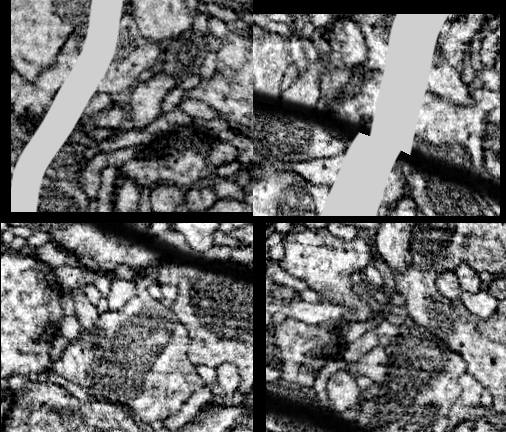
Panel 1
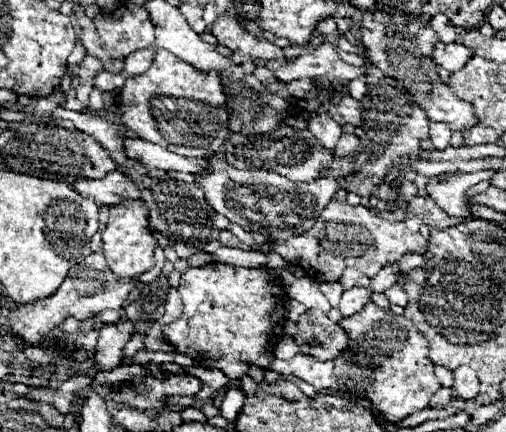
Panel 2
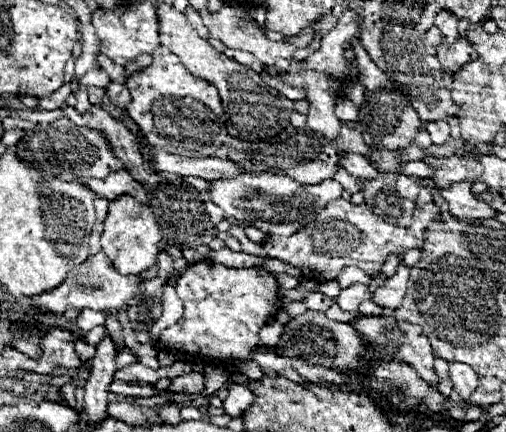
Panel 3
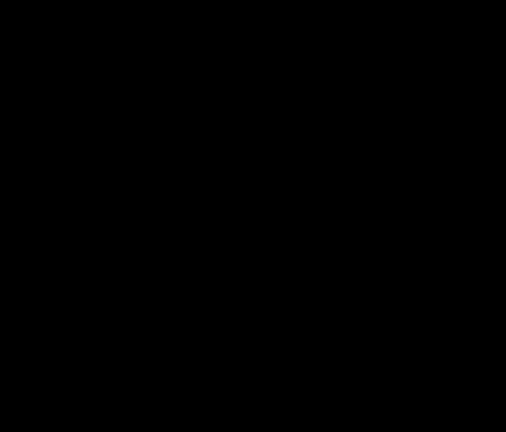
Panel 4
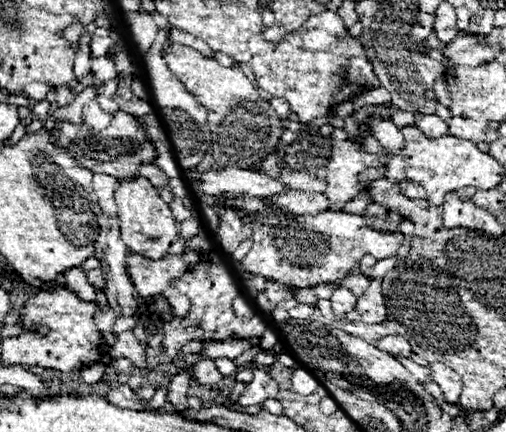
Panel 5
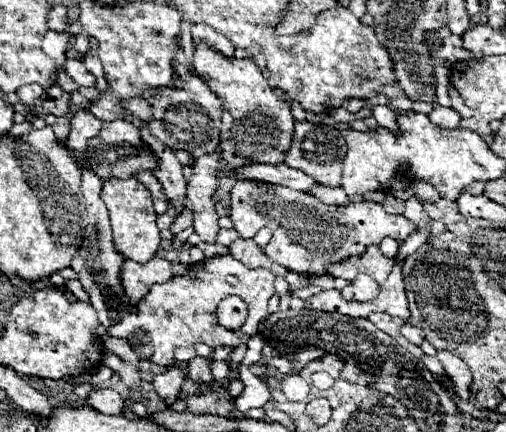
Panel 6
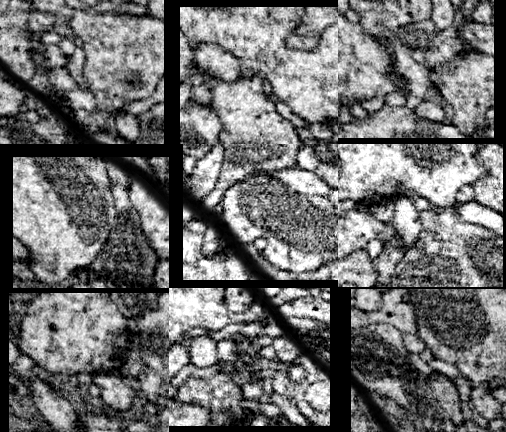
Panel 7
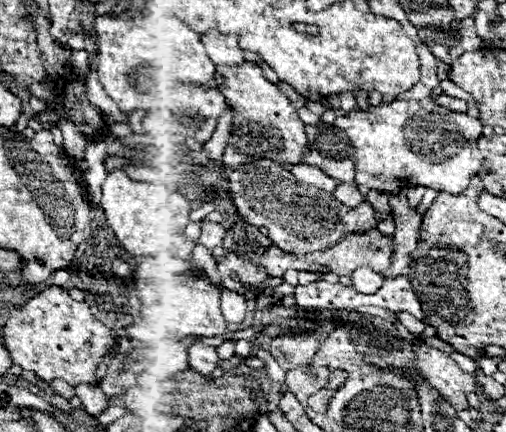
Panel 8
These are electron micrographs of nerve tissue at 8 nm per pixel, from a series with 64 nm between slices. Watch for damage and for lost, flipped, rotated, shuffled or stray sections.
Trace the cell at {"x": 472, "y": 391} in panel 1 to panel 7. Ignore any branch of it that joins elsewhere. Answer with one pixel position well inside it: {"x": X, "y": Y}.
{"x": 426, "y": 111}

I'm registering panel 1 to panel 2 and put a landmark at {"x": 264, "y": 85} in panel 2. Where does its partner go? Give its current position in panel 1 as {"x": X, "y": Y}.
{"x": 284, "y": 331}

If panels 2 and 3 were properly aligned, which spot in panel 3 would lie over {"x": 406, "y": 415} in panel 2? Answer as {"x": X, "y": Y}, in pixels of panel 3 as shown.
{"x": 406, "y": 415}

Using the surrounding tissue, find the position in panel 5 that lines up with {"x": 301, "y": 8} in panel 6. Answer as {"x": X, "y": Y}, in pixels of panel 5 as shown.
{"x": 292, "y": 13}

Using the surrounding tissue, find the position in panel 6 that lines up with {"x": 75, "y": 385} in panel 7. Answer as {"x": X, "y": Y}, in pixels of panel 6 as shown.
{"x": 58, "y": 388}

